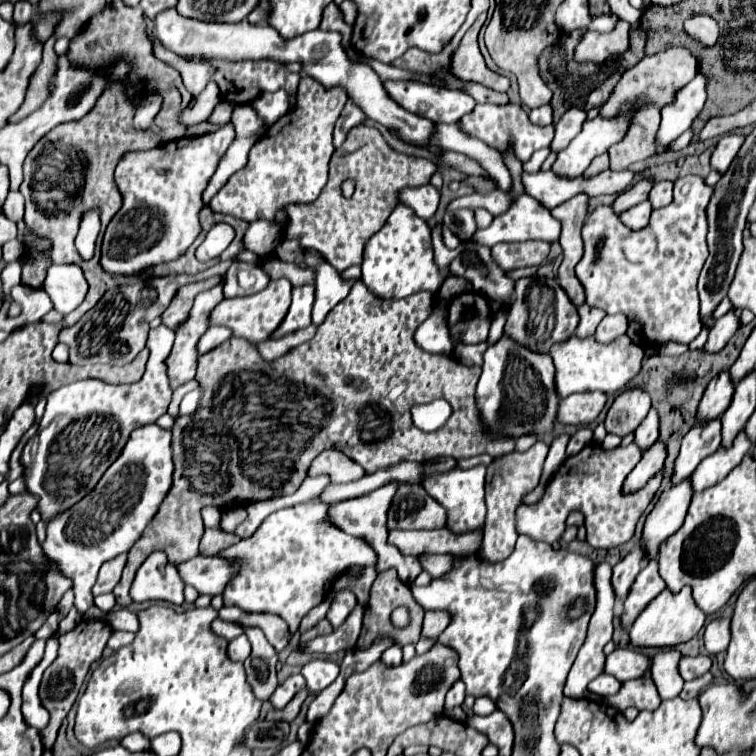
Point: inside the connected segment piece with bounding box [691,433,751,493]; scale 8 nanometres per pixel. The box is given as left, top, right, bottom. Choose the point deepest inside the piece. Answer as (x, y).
(715, 467)

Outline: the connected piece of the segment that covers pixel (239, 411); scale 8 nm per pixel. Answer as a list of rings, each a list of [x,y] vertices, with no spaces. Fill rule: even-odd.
[[[357,281],[345,301],[337,303],[323,325],[317,327],[317,333],[311,341],[289,351],[289,355],[279,361],[267,363],[257,353],[257,347],[241,337],[231,337],[219,347],[199,356],[196,380],[201,387],[201,401],[197,411],[191,415],[191,423],[173,427],[173,487],[163,499],[159,511],[145,527],[145,533],[129,551],[129,561],[123,569],[121,581],[113,589],[119,605],[133,603],[129,597],[129,587],[139,565],[157,549],[165,551],[173,565],[179,565],[195,555],[199,555],[199,539],[203,535],[203,521],[199,515],[201,505],[221,507],[229,499],[243,497],[247,501],[271,499],[279,495],[291,495],[299,489],[307,477],[311,461],[325,449],[339,449],[349,459],[359,463],[365,473],[375,473],[379,469],[389,469],[391,465],[403,461],[425,463],[429,459],[449,455],[455,459],[467,459],[481,453],[501,457],[513,451],[513,439],[497,439],[485,433],[479,413],[475,407],[475,385],[481,375],[481,367],[467,367],[453,357],[421,353],[423,349],[415,343],[415,329],[431,313],[433,295],[431,293],[413,293],[401,301],[383,301],[377,295],[365,289],[363,281]],[[399,383],[407,383],[405,395],[389,401],[387,393]],[[435,399],[447,399],[453,407],[451,419],[437,431],[425,433],[413,425],[411,405],[431,403]]]

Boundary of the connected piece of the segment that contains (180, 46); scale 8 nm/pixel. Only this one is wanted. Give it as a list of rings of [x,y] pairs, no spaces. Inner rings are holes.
[[[165,9],[155,17],[155,37],[161,45],[177,55],[187,57],[205,57],[205,59],[225,59],[225,61],[255,61],[255,59],[273,59],[279,63],[301,63],[301,73],[317,79],[325,87],[343,87],[349,99],[357,101],[357,107],[369,117],[385,125],[387,129],[399,129],[399,137],[413,145],[429,143],[429,133],[433,131],[433,121],[413,115],[399,107],[383,89],[377,73],[361,61],[351,61],[347,51],[341,45],[339,33],[309,31],[299,37],[285,39],[271,25],[251,25],[247,21],[239,23],[201,23],[197,19],[187,19],[175,9]]]

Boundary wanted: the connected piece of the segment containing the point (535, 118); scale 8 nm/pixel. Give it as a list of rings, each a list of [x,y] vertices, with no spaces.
[[[543,105],[543,107],[537,107],[529,113],[531,121],[535,125],[551,125],[553,123],[553,117],[551,117],[551,107],[549,105]]]

